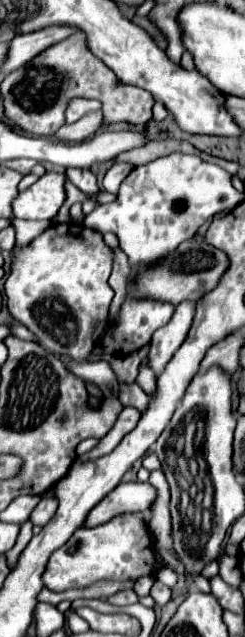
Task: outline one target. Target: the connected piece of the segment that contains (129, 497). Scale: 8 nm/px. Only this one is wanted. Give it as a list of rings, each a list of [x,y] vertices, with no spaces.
[[[119,483],[105,499],[101,499],[87,515],[85,527],[107,523],[117,513],[147,511],[155,499],[155,489],[149,483]]]

